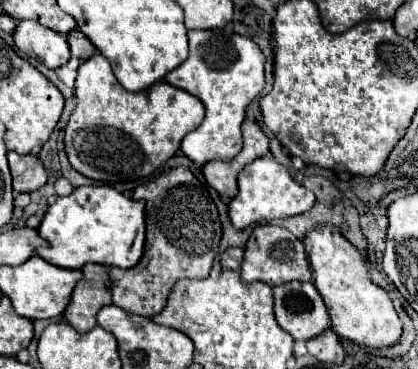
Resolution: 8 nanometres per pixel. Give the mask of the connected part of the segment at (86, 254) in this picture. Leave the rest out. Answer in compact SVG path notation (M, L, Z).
M107 185L77 187L67 197L57 197L39 225L39 237L49 245L35 253L57 267L81 269L85 263L109 267L133 267L143 255L145 243L145 203L133 201Z

